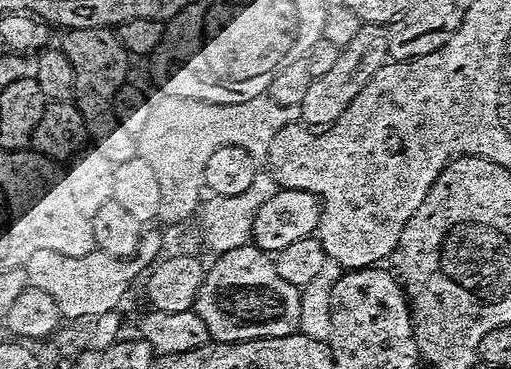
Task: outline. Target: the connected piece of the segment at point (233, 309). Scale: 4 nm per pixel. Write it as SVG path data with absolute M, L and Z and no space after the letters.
M249 242L234 250L219 253L213 260L216 261L207 265L202 290L198 290L194 309L202 322L206 322L208 335L213 341L221 344L241 344L244 340L291 336L299 329L300 289L278 275L275 259L269 253Z

